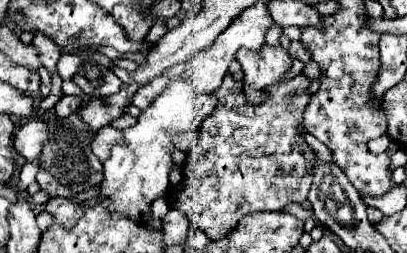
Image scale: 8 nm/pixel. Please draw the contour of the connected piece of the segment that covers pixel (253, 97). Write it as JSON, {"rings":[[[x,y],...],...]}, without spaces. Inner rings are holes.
{"rings":[[[262,46],[258,52],[240,50],[236,60],[242,64],[244,72],[244,94],[246,100],[254,106],[258,102],[266,102],[268,86],[280,84],[292,66],[292,58],[282,50],[282,46]]]}

